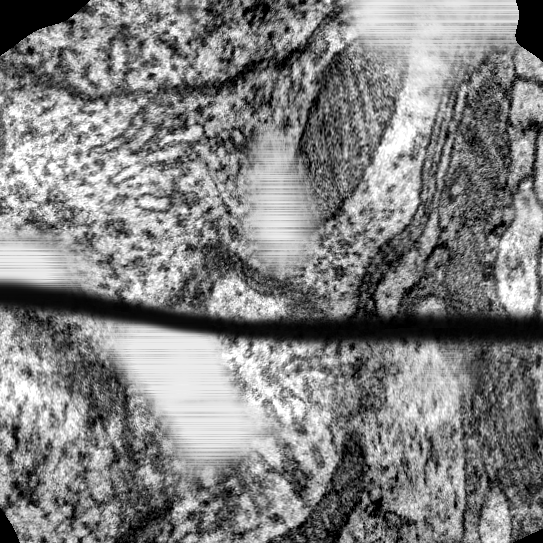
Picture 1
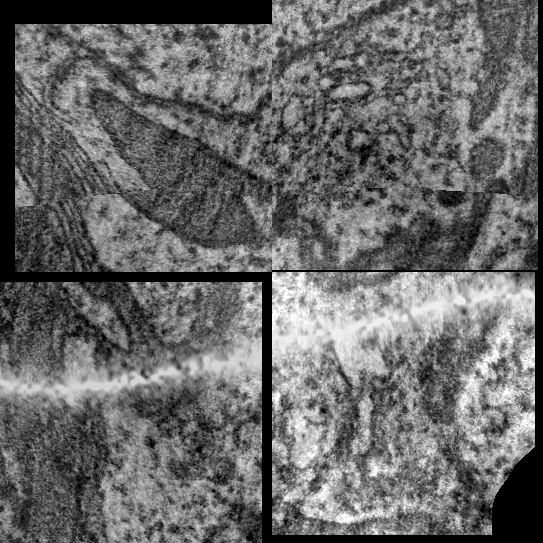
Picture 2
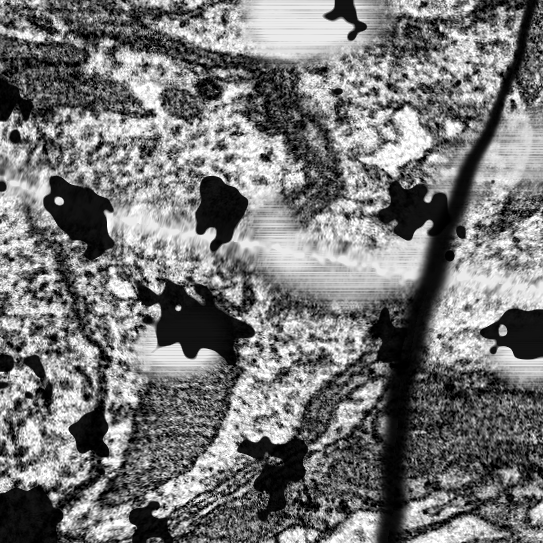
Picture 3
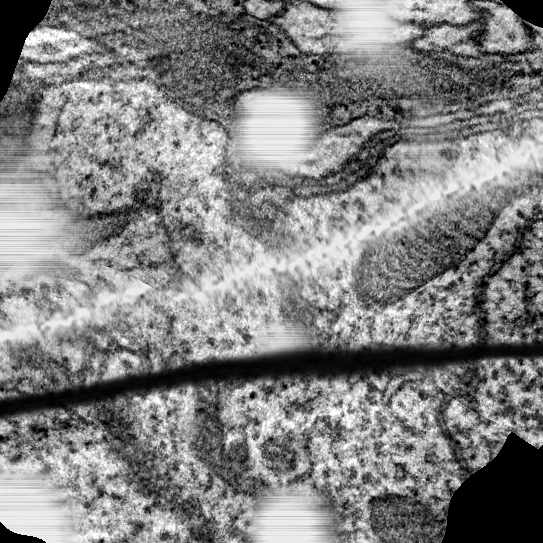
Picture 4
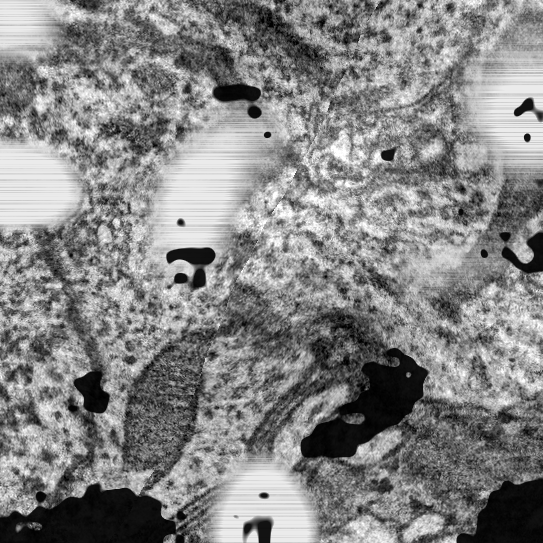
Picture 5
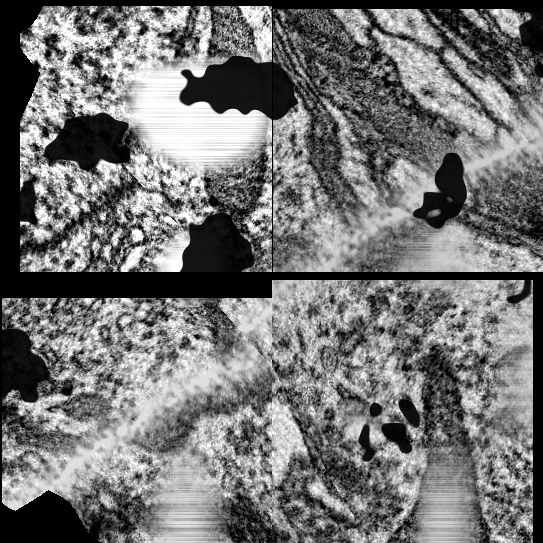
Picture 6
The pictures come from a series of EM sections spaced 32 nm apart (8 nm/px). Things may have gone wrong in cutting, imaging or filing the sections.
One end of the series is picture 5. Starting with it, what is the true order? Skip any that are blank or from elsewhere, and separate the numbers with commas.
5, 4, 1, 6, 2, 3

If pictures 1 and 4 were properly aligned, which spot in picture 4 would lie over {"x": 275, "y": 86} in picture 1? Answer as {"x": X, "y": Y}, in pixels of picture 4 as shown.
{"x": 459, "y": 312}

